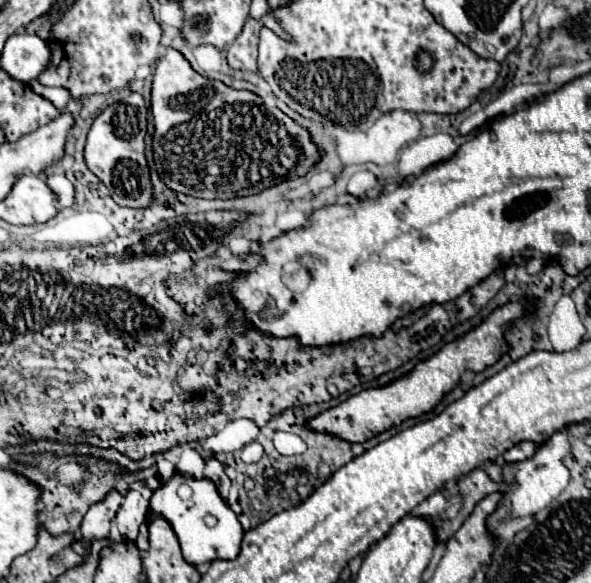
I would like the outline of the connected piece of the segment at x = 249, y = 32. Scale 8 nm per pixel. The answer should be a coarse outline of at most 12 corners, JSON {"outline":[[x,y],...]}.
{"outline":[[271,16],[249,18],[227,48],[233,70],[257,72],[259,30],[275,27]]}

